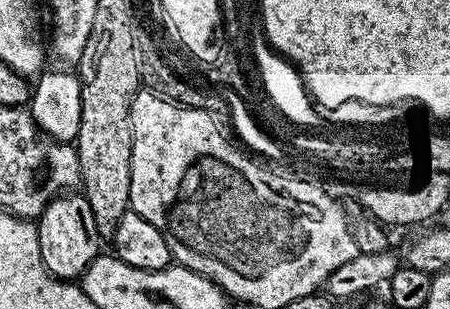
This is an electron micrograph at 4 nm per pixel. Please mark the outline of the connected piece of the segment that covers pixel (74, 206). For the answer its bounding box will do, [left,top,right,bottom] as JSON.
[36,193,100,280]

